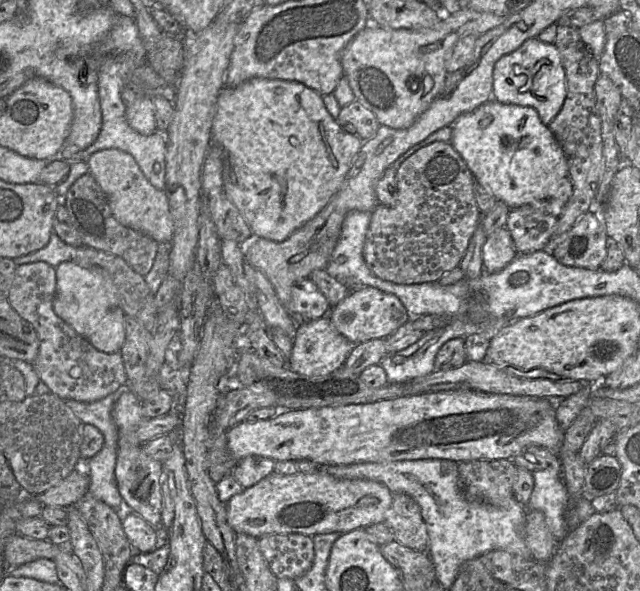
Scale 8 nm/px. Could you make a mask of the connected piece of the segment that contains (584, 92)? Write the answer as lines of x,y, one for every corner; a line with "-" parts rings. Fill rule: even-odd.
558,26
555,38
555,46
560,54
562,65
566,75
567,95
564,104
549,124
554,137
560,144
568,162
569,177
573,185
572,195
565,205
556,224
553,237
559,237
569,231
577,221
587,212
596,213
601,208
595,208
595,196
603,175
603,142
601,135
601,120
596,109
595,83
600,76
599,59
594,57
582,41
579,28

